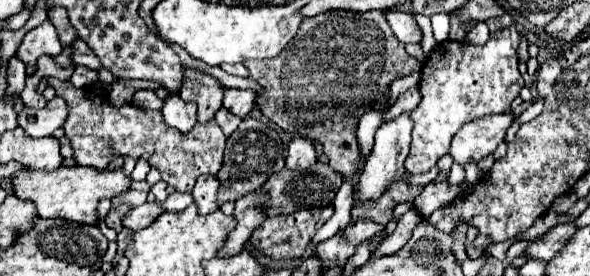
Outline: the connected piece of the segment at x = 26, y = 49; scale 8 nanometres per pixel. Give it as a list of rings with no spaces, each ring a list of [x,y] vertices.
[[[44,20],[40,26],[30,30],[18,48],[18,56],[28,64],[28,76],[34,74],[36,60],[42,54],[56,56],[60,52],[62,52],[62,44],[60,44],[58,32],[50,20]]]

